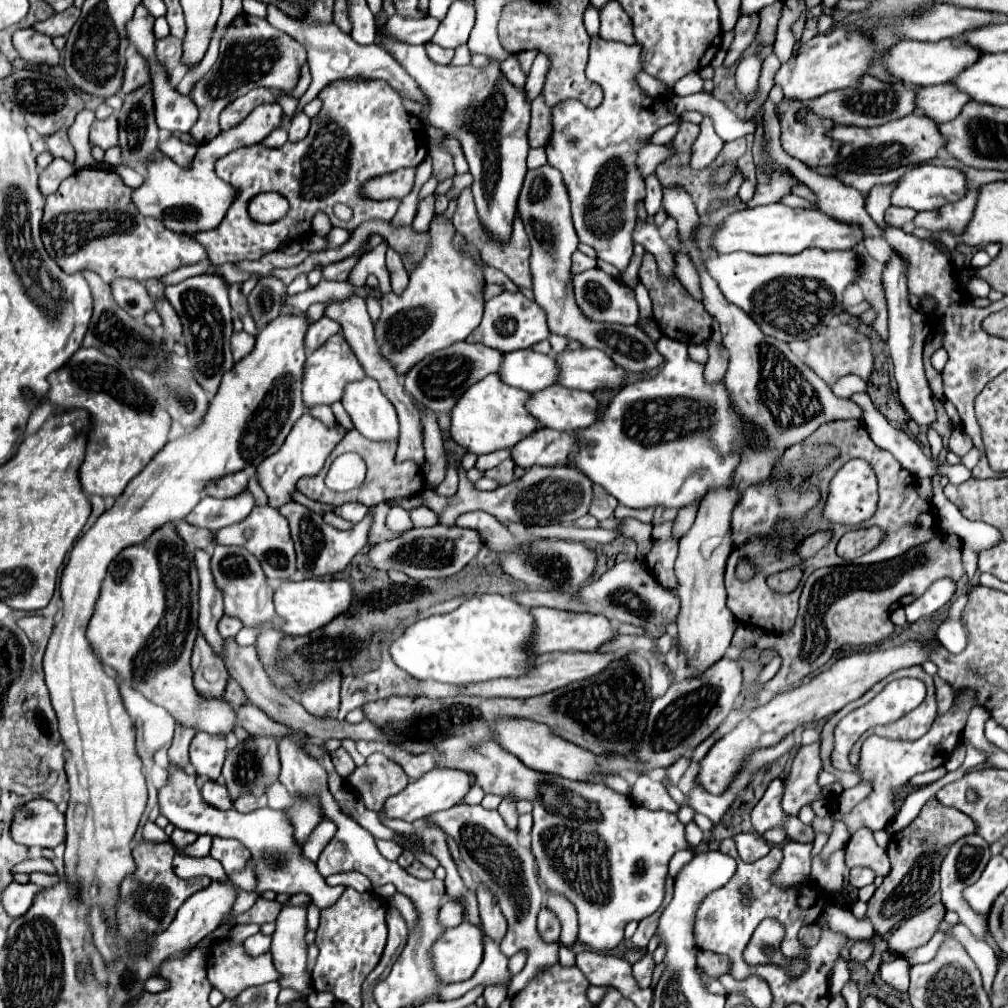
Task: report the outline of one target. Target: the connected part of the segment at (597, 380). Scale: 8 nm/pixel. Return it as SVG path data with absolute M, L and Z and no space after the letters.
M576 348L554 356L558 364L558 384L594 392L596 388L616 388L622 384L626 370L618 368L602 350Z

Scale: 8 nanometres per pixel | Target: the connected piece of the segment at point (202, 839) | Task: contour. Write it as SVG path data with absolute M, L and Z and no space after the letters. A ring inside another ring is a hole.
M198 836L198 840L186 848L180 850L180 854L184 856L192 856L192 858L204 858L210 854L210 844L212 844L212 838L210 836Z

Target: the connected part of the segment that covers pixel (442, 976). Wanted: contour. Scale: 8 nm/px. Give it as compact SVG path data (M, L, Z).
M462 922L446 930L432 946L432 968L442 984L462 982L474 976L482 960L482 932L474 924Z

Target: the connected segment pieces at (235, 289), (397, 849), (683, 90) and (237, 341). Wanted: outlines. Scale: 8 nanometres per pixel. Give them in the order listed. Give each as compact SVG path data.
M232 284L230 286L230 304L232 304L234 312L238 312L238 314L250 314L248 312L246 296L240 292L240 284Z
M376 840L376 846L378 846L380 854L388 860L398 860L398 856L404 852L404 848L394 840Z
M694 72L694 74L688 74L682 80L678 80L672 90L678 96L688 96L688 94L694 94L694 92L702 92L702 84L704 84L702 78Z
M234 332L232 336L232 354L234 360L242 360L242 356L248 356L250 348L254 348L254 336L246 334L246 332Z

